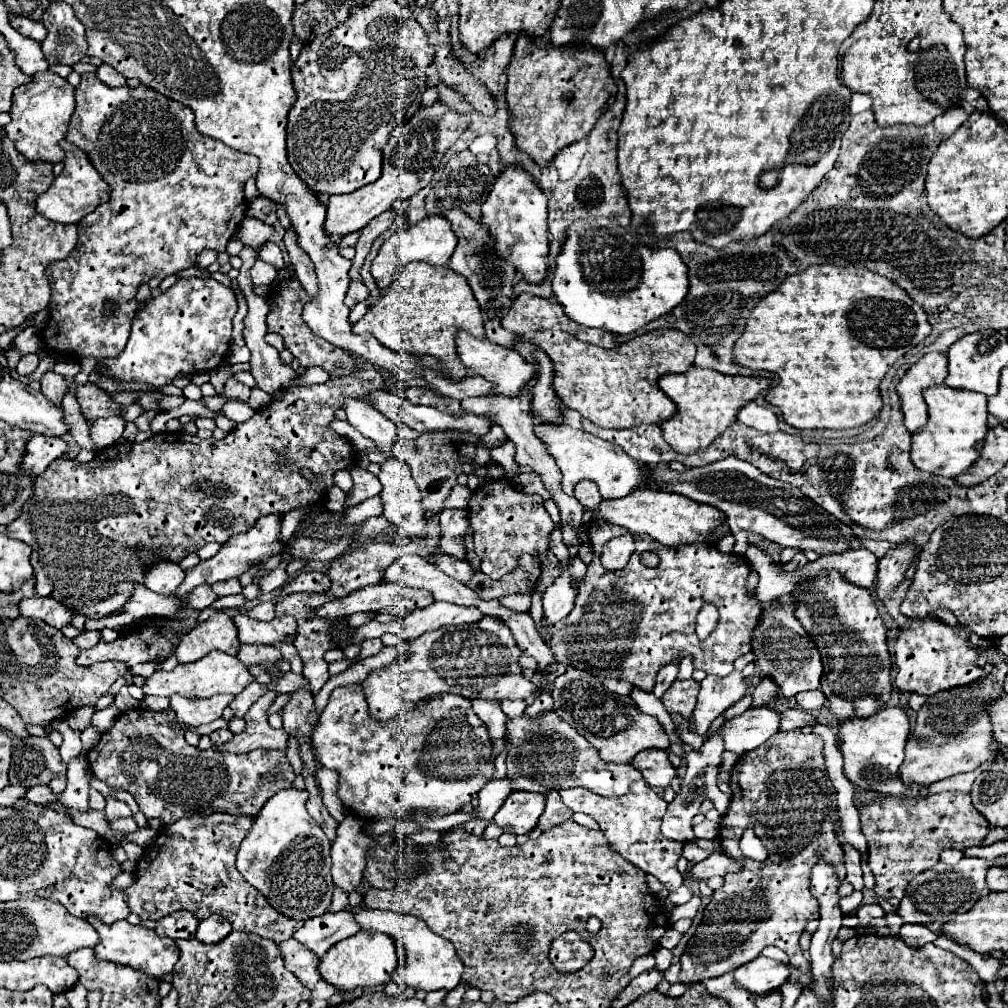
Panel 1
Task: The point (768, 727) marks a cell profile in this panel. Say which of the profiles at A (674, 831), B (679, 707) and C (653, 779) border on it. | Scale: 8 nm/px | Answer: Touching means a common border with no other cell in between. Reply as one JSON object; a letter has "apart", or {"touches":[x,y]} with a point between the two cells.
{"A":{"touches":[723,739]},"B":"apart","C":"apart"}

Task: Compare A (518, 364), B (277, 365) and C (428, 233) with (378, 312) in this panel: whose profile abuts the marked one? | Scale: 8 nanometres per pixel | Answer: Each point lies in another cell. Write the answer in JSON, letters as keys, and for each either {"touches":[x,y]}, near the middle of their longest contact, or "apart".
{"A":{"touches":[455,347]},"B":"apart","C":{"touches":[411,262]}}

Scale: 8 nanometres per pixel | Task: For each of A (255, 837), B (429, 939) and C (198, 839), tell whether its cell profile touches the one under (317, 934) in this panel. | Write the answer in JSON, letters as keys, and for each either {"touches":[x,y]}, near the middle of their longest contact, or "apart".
{"A":{"touches":[315,916]},"B":{"touches":[357,921]},"C":{"touches":[297,928]}}

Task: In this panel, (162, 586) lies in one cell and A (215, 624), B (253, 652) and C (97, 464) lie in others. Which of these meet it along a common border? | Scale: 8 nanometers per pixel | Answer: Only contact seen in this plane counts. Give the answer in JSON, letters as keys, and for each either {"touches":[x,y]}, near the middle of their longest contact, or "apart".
{"A":"apart","B":"apart","C":{"touches":[154,565]}}

